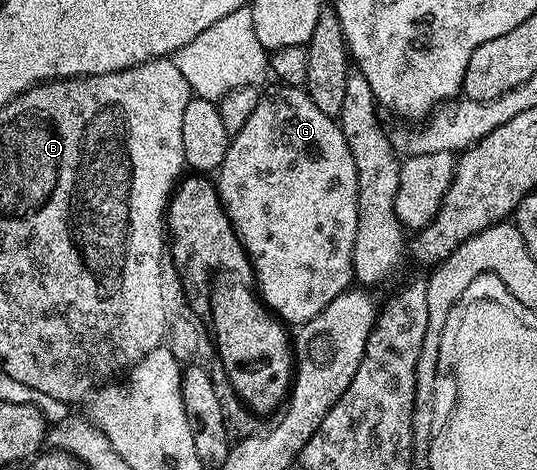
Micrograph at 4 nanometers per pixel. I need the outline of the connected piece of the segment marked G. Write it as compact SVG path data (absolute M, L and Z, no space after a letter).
M277 85L274 91L266 90L262 94L259 105L255 105L255 113L251 113L247 125L243 125L243 129L239 129L239 133L230 138L227 153L215 172L215 186L227 217L233 222L233 232L241 238L245 254L249 256L249 262L253 264L256 286L261 286L260 298L278 320L284 321L286 324L293 323L292 325L311 321L311 317L315 317L320 311L327 309L327 305L331 305L331 301L335 301L335 297L350 290L351 284L354 282L353 250L355 249L355 229L357 228L355 161L351 158L351 149L347 145L347 137L343 137L340 122L334 116L320 111L305 90L300 87Z

